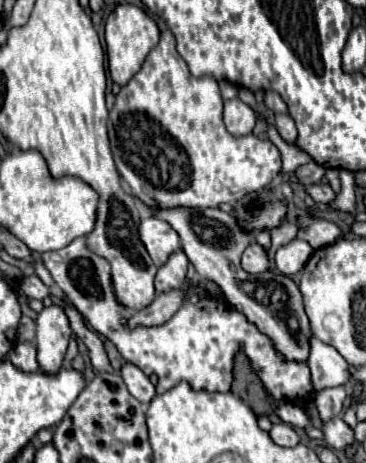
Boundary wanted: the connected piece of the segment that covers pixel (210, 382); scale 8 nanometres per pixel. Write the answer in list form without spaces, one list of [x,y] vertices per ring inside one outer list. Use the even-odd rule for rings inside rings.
[[[84,236],[76,238],[62,250],[44,252],[42,260],[58,288],[68,296],[70,304],[82,314],[92,330],[106,336],[118,348],[122,358],[136,364],[146,376],[156,374],[160,378],[160,384],[156,386],[158,392],[166,392],[180,380],[188,380],[192,388],[228,392],[234,380],[234,358],[244,354],[252,372],[260,378],[266,394],[274,402],[294,402],[302,410],[310,410],[314,386],[308,364],[286,360],[284,354],[274,348],[272,340],[256,328],[256,324],[252,324],[222,298],[202,298],[197,304],[184,302],[180,310],[162,326],[128,328],[126,306],[122,306],[114,294],[110,262],[94,254],[86,246]]]

